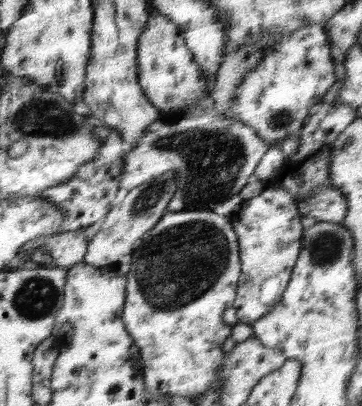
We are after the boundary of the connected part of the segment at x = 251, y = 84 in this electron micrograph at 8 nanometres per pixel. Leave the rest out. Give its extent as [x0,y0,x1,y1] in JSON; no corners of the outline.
[233,24,335,144]

